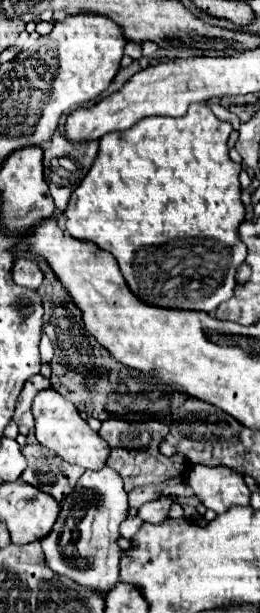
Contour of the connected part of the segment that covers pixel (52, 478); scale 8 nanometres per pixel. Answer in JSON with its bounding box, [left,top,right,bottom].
[21,446,85,502]

